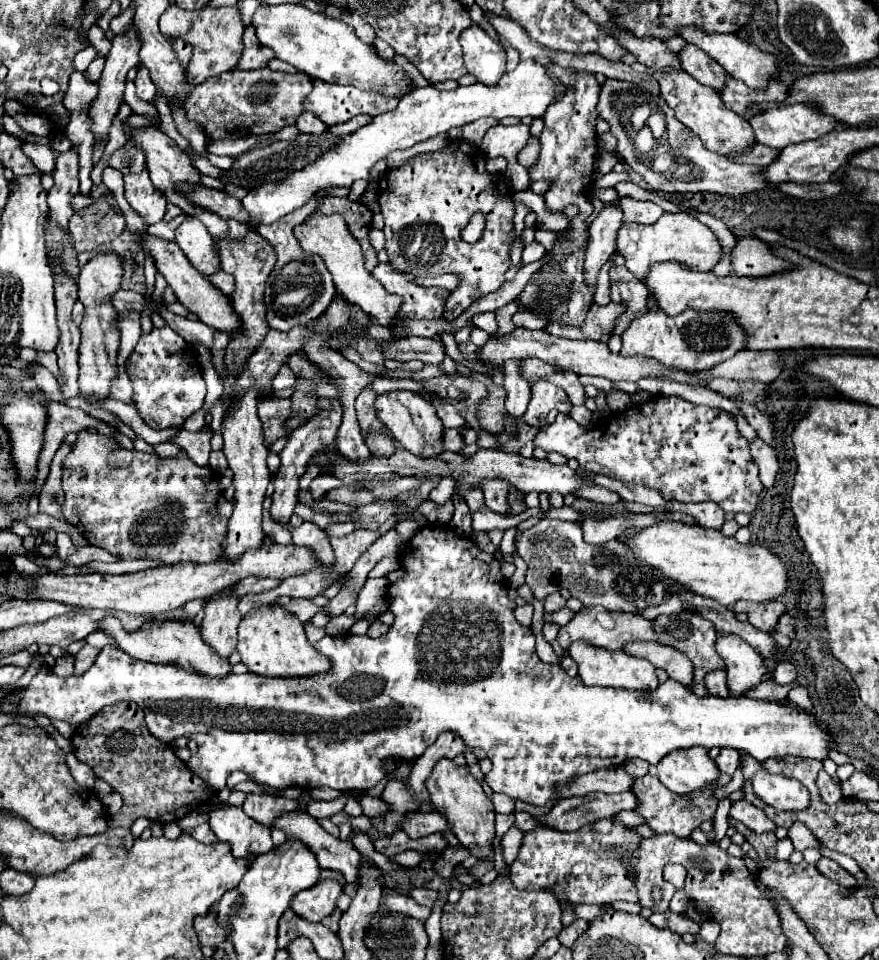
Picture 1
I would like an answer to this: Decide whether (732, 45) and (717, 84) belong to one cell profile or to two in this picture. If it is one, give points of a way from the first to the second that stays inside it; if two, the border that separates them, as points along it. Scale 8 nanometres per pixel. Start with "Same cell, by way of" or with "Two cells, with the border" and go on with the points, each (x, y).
Two cells, with the border (687, 43), (698, 46), (709, 57), (714, 58), (726, 70), (727, 74)

